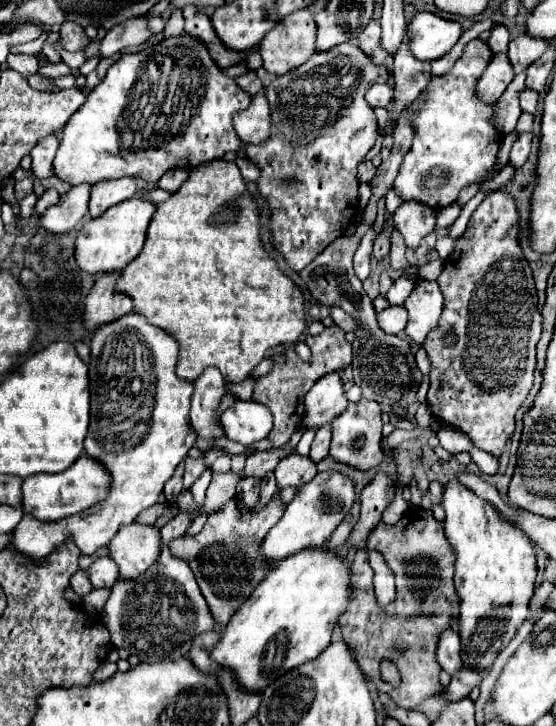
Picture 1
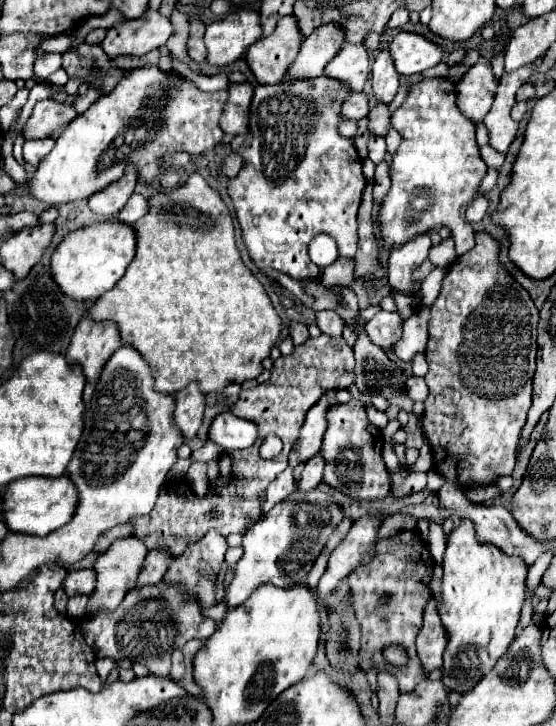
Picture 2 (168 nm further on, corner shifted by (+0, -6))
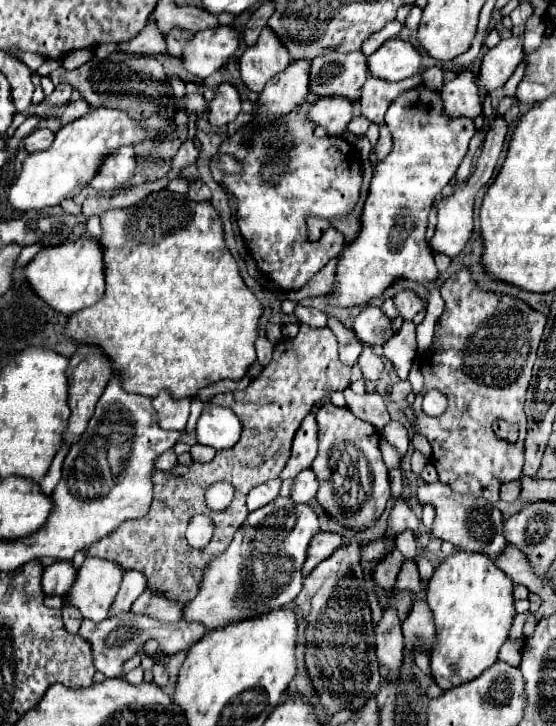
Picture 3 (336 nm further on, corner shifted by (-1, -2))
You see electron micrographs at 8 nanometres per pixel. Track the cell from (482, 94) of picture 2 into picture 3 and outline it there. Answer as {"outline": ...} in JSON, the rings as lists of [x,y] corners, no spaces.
{"outline":[[[472,70],[458,72],[454,80],[450,80],[440,88],[440,94],[448,116],[454,116],[454,118],[466,116],[474,120],[482,112],[478,78],[472,74]]]}

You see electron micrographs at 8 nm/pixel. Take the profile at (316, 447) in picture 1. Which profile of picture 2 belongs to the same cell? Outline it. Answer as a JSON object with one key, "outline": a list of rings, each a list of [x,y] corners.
{"outline":[[[317,454],[317,456],[313,456],[313,458],[305,464],[305,468],[303,468],[301,482],[299,482],[299,490],[309,492],[309,490],[317,488],[317,486],[319,486],[319,482],[321,482],[321,476],[323,476],[323,466],[325,466],[323,458],[321,458],[319,454]]]}

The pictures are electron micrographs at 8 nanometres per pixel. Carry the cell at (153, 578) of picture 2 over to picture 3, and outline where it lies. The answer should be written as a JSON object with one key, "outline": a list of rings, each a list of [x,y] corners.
{"outline":[[[128,570],[126,576],[124,576],[124,582],[122,582],[122,586],[120,586],[120,590],[118,590],[116,602],[112,604],[110,616],[112,616],[112,614],[120,614],[120,612],[130,610],[130,606],[132,606],[134,600],[144,592],[146,586],[148,586],[148,582],[146,582],[144,572]]]}

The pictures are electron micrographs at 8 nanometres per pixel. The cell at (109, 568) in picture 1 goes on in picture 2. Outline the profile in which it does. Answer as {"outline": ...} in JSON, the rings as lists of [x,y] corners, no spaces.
{"outline":[[[73,570],[67,572],[63,586],[61,586],[67,596],[75,596],[75,594],[91,594],[95,590],[95,570]]]}

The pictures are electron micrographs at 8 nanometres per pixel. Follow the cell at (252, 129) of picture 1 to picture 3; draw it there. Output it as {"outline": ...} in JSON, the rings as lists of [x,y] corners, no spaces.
{"outline":[[[222,82],[216,90],[214,100],[210,102],[208,120],[214,126],[224,126],[236,120],[240,114],[240,94],[230,82]]]}

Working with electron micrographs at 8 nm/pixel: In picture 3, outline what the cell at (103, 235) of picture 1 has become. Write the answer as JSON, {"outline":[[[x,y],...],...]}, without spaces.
{"outline":[[[78,238],[74,242],[64,242],[38,252],[26,266],[26,280],[36,294],[48,302],[48,306],[60,310],[62,314],[74,314],[76,310],[96,304],[104,296],[104,272],[104,248],[100,240]]]}

